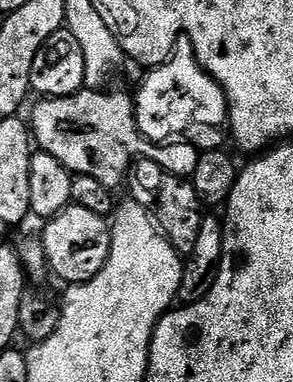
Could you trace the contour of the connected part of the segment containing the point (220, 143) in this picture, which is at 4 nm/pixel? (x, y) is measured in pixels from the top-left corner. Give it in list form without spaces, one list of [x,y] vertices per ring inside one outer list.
[[[180,38],[172,54],[147,74],[140,88],[134,91],[136,124],[147,142],[153,145],[180,143],[195,147],[201,153],[219,151],[225,146],[228,99],[198,61],[191,39]]]

